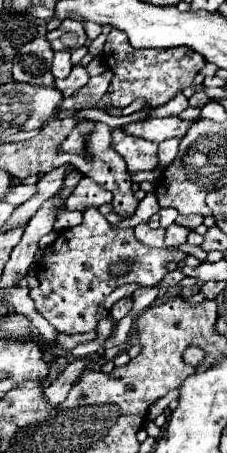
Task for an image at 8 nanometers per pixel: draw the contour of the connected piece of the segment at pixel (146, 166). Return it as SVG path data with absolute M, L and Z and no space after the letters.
M115 126L111 130L111 136L113 136L111 148L125 160L129 174L157 168L157 144L155 142L131 136L121 126Z

